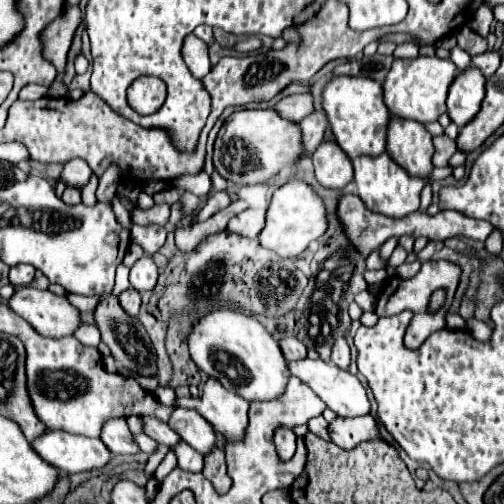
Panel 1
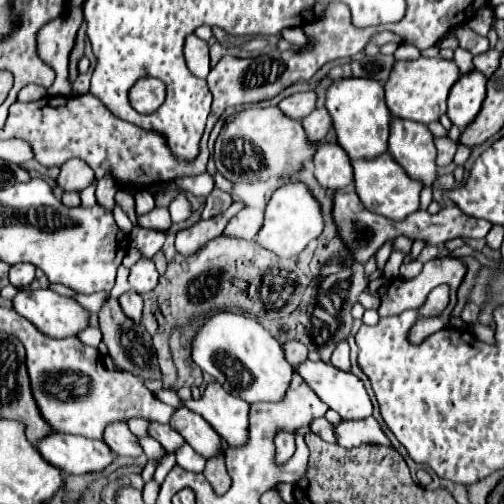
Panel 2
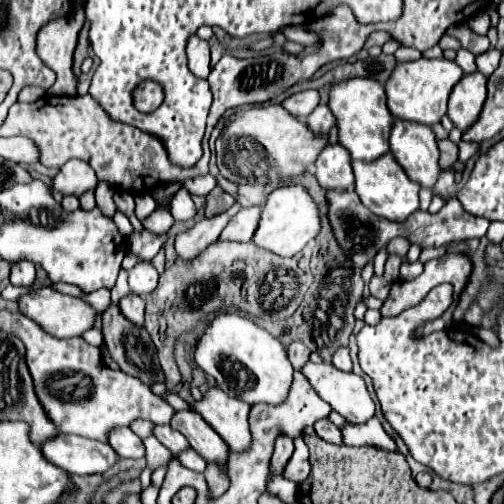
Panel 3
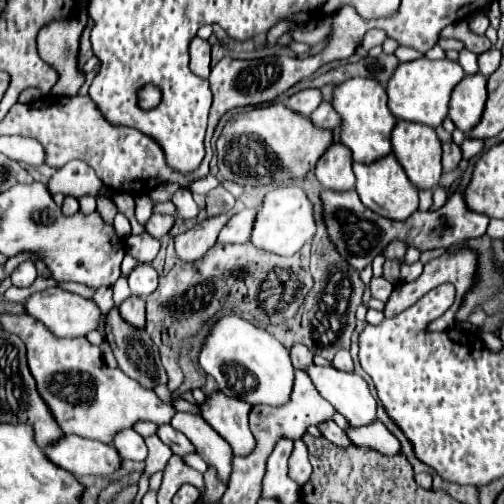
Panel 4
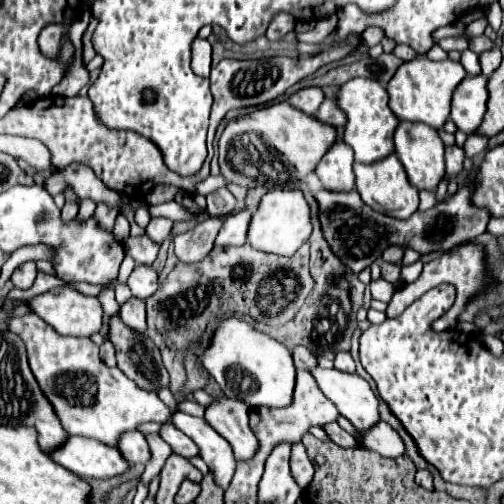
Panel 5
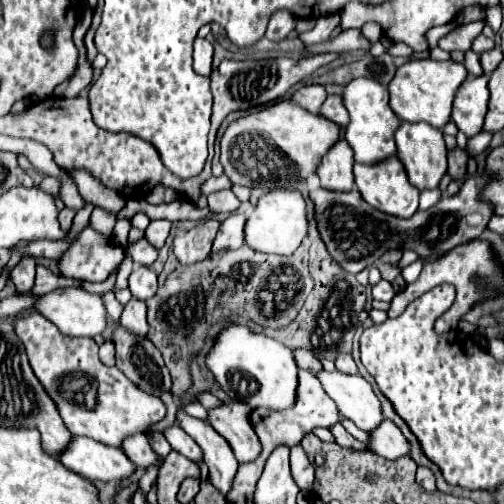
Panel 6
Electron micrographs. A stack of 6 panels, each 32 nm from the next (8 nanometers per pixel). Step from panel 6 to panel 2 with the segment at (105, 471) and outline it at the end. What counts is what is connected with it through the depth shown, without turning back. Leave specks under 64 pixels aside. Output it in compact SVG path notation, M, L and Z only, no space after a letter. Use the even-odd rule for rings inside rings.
M52 432L36 442L42 458L68 474L100 472L112 460L112 450L102 440L90 440L84 436Z

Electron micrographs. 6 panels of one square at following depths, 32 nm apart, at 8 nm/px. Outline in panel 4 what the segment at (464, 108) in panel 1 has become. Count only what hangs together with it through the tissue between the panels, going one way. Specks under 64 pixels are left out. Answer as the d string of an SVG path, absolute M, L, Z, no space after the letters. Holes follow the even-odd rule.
M480 72L464 76L452 90L448 118L456 124L458 130L466 134L480 122L484 104L486 104L486 78Z

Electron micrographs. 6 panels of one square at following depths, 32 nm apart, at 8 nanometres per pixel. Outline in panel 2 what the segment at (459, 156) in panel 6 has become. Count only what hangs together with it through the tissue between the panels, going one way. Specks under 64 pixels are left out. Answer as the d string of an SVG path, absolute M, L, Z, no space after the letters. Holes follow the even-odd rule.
M448 136L444 138L434 138L434 144L436 144L436 166L448 166L456 154L456 142L452 142Z

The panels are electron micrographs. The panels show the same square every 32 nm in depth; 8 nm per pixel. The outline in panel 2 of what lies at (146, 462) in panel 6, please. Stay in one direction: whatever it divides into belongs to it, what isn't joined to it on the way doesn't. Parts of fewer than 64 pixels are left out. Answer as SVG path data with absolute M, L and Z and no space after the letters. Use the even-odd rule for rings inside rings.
M112 422L106 426L104 430L104 438L102 438L108 448L114 452L114 454L120 454L120 456L140 456L142 454L142 448L136 440L136 436L128 430L128 424L126 422Z

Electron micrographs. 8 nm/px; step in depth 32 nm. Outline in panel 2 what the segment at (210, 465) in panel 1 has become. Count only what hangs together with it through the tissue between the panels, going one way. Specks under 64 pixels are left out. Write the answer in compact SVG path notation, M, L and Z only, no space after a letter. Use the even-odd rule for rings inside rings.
M216 454L212 458L206 460L206 468L204 468L204 476L206 480L212 484L216 494L224 494L230 488L230 476L226 472L226 464L224 464L224 456Z

